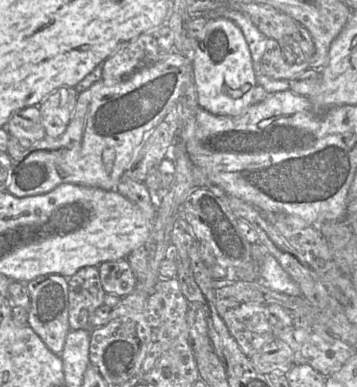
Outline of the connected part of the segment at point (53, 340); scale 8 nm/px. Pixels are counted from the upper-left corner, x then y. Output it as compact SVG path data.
M59 274L41 275L27 282L26 287L30 297L27 323L50 351L60 355L65 345L66 336L71 331L67 279Z

